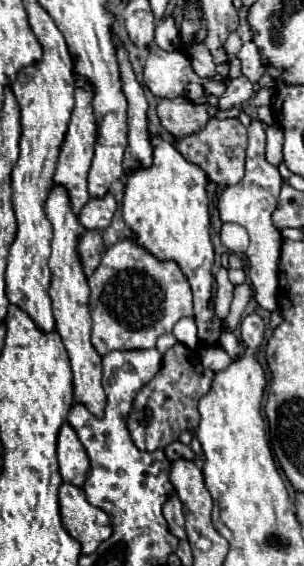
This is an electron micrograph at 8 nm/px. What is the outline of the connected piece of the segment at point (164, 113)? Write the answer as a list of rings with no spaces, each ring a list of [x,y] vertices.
[[[161,100],[157,106],[157,114],[163,128],[175,138],[183,138],[203,130],[213,118],[205,104],[191,104],[183,100]]]

